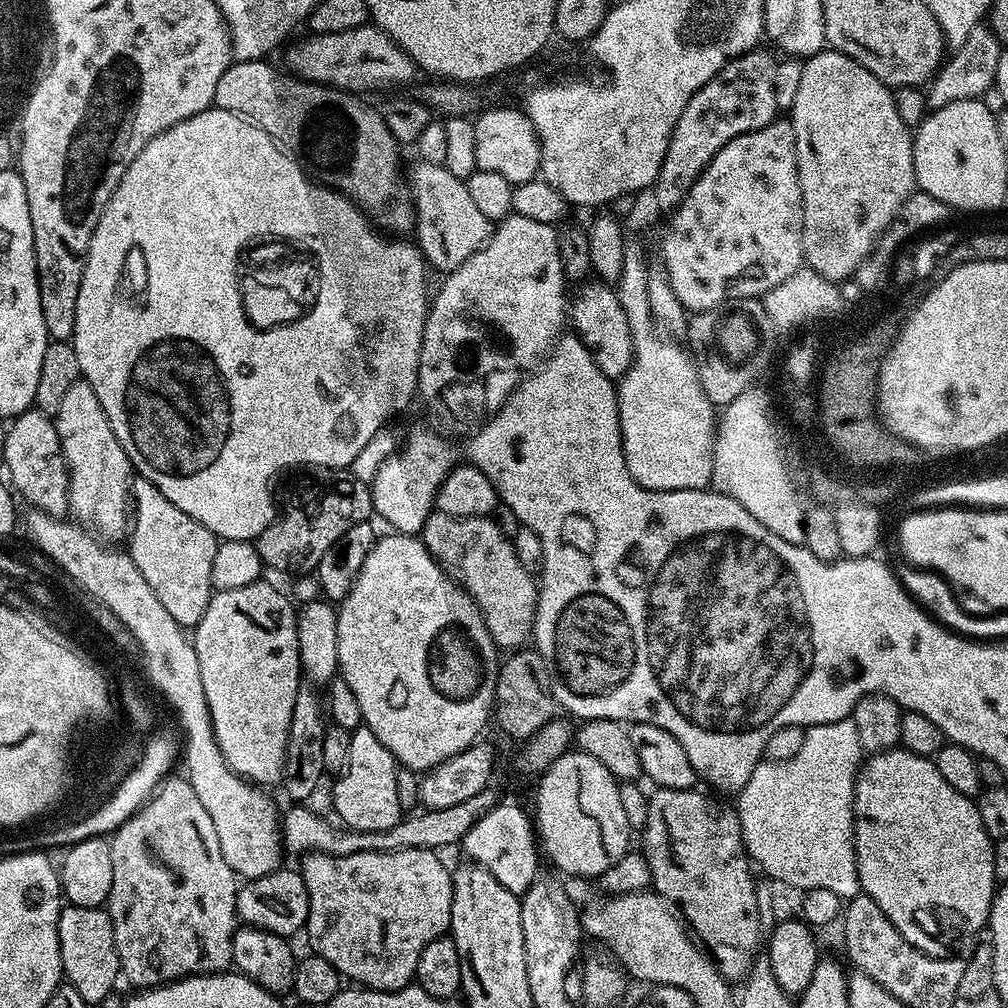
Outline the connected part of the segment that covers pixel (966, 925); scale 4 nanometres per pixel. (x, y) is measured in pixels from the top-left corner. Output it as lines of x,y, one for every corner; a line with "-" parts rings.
902,746
888,748
884,752
871,753
861,763
860,770
856,773
852,813
854,814
856,869
860,879
861,893
874,898
874,902
878,902
878,910
882,910
882,914
886,914
886,918
890,918
890,922
906,942
928,956
951,957
960,952
959,948
967,940
975,941
981,935
979,932
985,931
991,914
992,899
998,889
998,881
994,874
994,841
990,838
990,834
986,834
986,826
982,826
982,817
976,809
975,799
966,794
958,794
958,790
954,790
954,786
950,786
950,782
946,782
946,778
942,778
942,774
938,774
935,759
907,752

